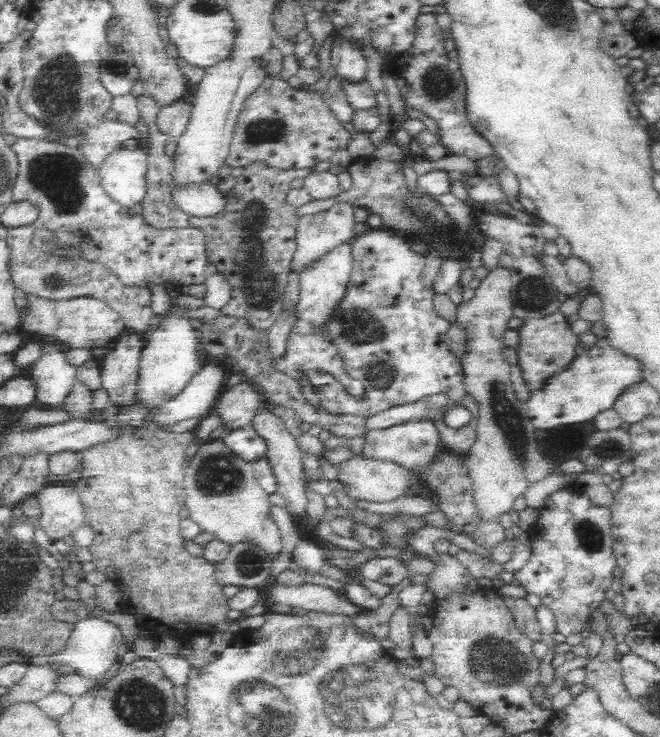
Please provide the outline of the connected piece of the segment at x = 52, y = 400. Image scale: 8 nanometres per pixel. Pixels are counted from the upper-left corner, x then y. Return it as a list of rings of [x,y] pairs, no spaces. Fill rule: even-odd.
[[[43,338],[40,342],[41,355],[33,362],[29,376],[38,389],[34,404],[60,406],[72,386],[77,367],[68,364],[65,355],[68,348],[60,341]]]

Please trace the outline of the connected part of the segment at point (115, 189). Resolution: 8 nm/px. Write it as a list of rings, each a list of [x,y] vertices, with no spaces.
[[[118,148],[108,153],[97,166],[104,190],[121,205],[132,207],[142,202],[147,184],[148,154],[139,149]]]

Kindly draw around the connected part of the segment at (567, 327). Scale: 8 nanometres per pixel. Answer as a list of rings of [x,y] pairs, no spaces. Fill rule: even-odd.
[[[559,310],[545,314],[544,316],[526,318],[518,331],[517,364],[522,370],[522,378],[526,382],[526,388],[530,392],[539,391],[546,386],[548,380],[558,372],[568,368],[576,358],[576,347],[579,346],[580,338],[572,330],[572,324],[568,317]]]

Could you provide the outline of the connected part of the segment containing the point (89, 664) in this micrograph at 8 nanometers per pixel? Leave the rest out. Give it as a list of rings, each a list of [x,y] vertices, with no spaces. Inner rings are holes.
[[[88,616],[73,624],[64,650],[58,654],[52,654],[52,656],[32,656],[25,661],[25,665],[42,665],[48,662],[67,664],[74,669],[76,674],[84,678],[99,679],[112,668],[112,664],[116,662],[116,655],[123,650],[124,644],[120,628],[116,624],[102,620],[98,616]]]

